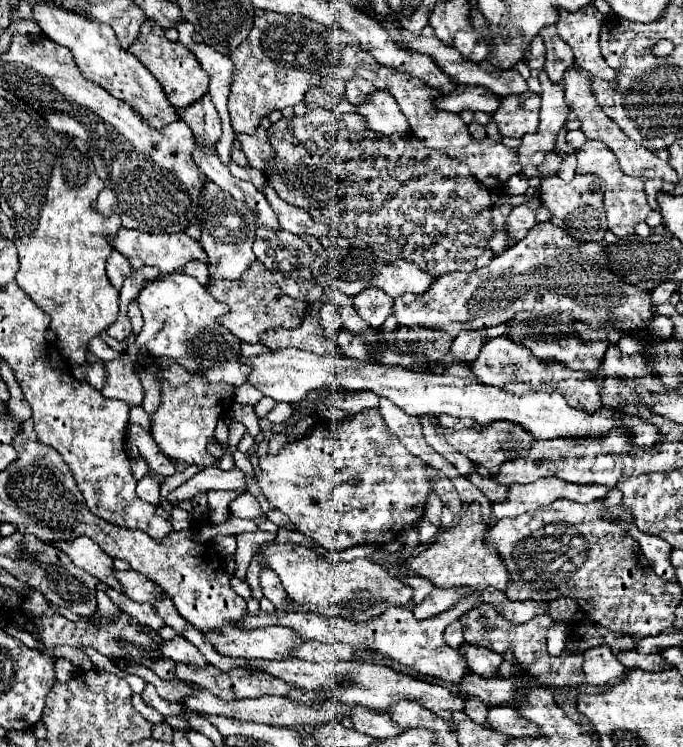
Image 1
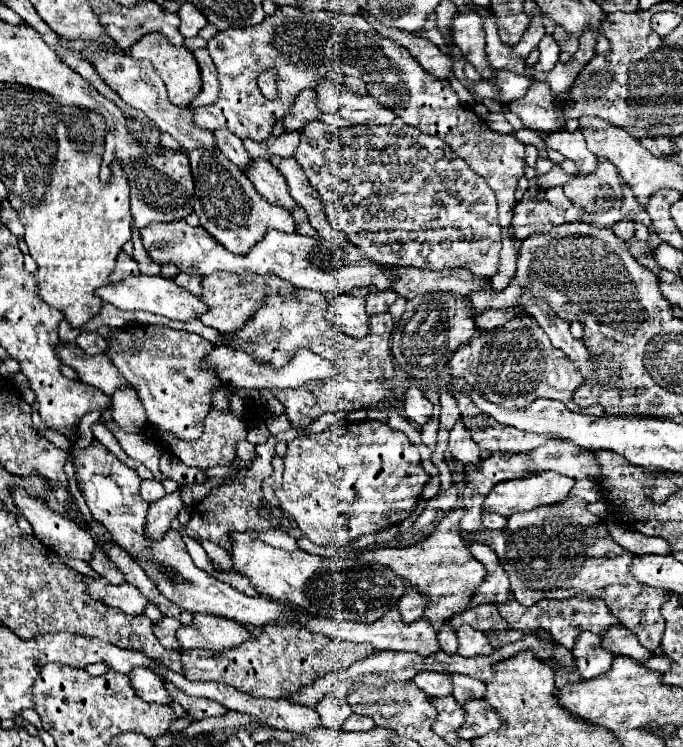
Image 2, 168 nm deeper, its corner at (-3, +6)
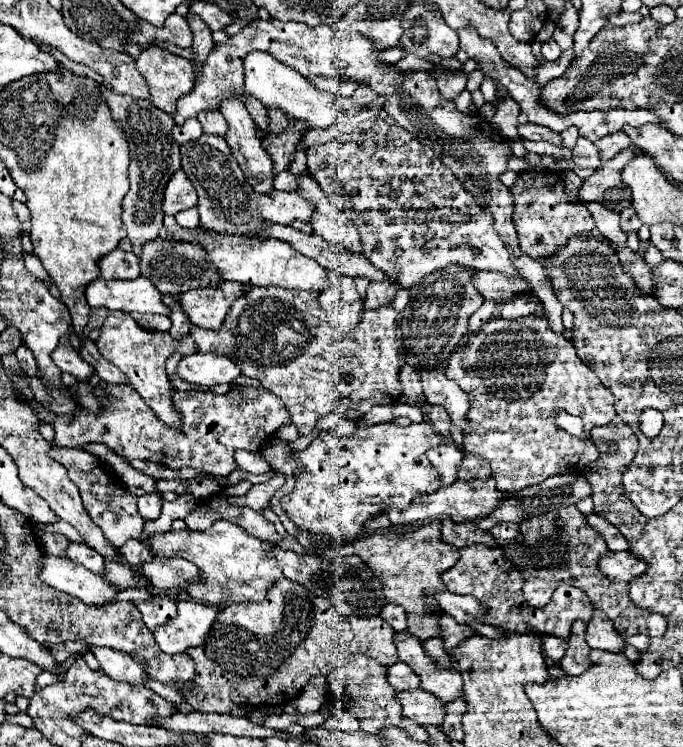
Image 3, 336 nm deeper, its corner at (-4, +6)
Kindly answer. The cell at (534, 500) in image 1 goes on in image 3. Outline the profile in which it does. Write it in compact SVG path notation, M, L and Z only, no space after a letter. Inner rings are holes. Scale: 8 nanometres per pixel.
M455 481L449 487L439 487L435 493L421 495L413 499L409 509L405 511L389 511L389 521L393 525L405 525L405 523L415 523L415 521L433 521L433 519L453 519L453 521L473 521L475 517L491 515L493 509L501 507L505 499L511 495L499 489L489 489L489 483L465 483L465 481Z

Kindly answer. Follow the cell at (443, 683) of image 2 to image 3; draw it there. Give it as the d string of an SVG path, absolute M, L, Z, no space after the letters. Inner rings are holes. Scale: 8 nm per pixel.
M401 661L389 667L389 683L393 683L393 687L397 687L399 691L421 687L419 675L407 663L401 663Z

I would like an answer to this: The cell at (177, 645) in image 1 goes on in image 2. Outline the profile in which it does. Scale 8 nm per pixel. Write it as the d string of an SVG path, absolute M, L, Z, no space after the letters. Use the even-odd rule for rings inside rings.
M162 617L158 623L154 623L154 635L158 637L158 641L168 647L168 649L180 649L178 641L176 641L176 629L180 627L180 623L172 617Z

